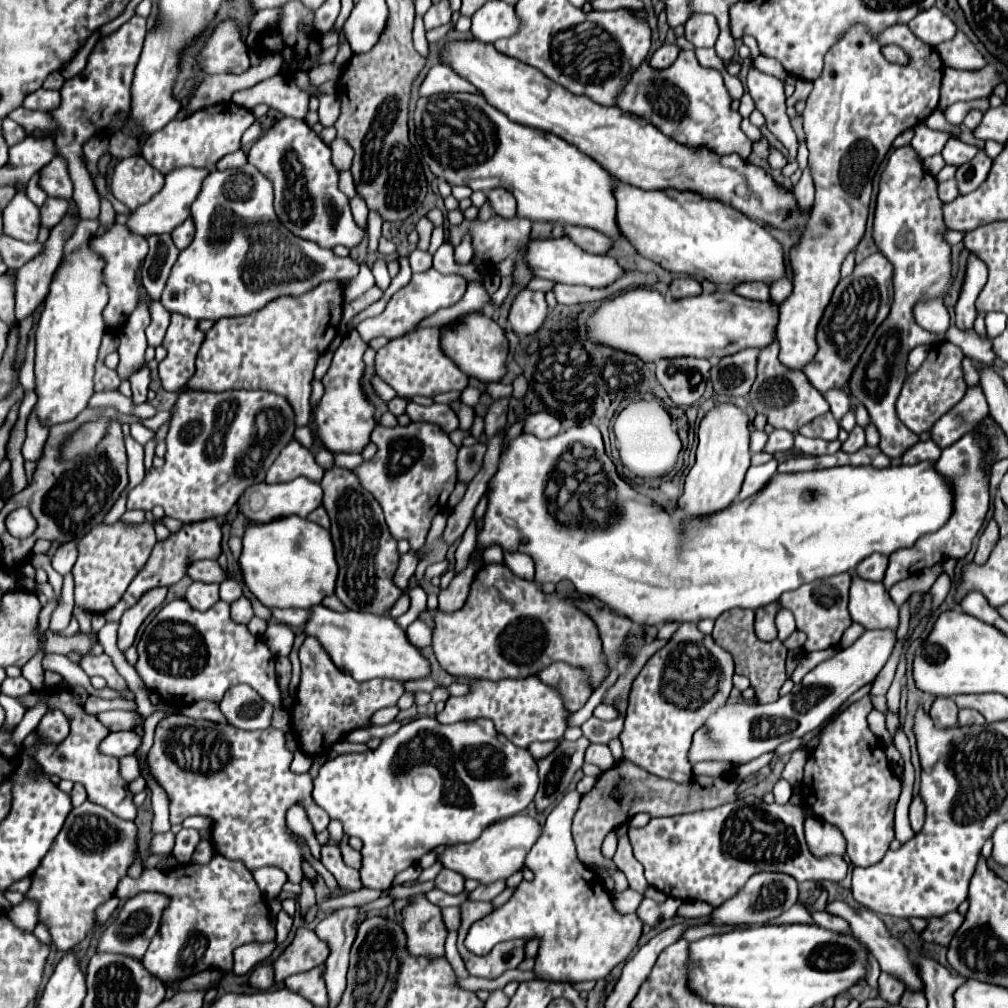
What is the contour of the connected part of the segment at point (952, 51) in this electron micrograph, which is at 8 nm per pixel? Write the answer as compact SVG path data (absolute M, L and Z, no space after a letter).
M957 31L957 35L951 41L939 43L935 49L941 55L945 67L981 69L987 65L985 57L977 51L977 47L969 41L969 37L963 31Z

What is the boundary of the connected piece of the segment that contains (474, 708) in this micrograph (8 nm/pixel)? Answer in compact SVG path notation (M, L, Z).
M537 677L501 679L501 681L473 681L471 693L465 697L451 697L445 709L437 715L439 723L457 723L485 717L495 723L495 729L517 747L527 749L535 741L561 739L567 729L567 711L561 695L553 687L545 687Z

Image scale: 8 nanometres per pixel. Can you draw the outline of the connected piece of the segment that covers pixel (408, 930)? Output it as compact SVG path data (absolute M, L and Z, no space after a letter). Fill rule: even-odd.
M425 895L411 897L413 903L403 911L403 931L407 935L405 951L413 957L439 957L443 955L443 943L447 937L447 929L443 925L441 909L427 901ZM433 919L433 921L425 921Z

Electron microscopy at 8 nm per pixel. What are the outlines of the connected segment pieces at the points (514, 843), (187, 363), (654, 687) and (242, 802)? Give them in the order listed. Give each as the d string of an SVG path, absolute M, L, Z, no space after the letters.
M513 815L503 821L491 823L483 835L475 843L465 843L465 845L451 845L447 847L441 855L439 861L445 869L461 873L465 879L477 879L483 885L495 883L499 879L511 877L517 869L523 867L525 855L531 851L535 839L539 839L539 823L533 817L527 815Z
M171 313L171 325L163 339L167 357L159 363L159 377L167 391L181 391L195 373L195 357L205 339L199 321Z
M681 623L675 635L661 647L635 677L629 697L629 709L625 715L625 729L621 733L623 757L631 763L643 767L645 771L671 779L677 783L687 783L691 779L691 763L687 759L693 733L703 727L707 717L721 709L733 689L733 657L729 651L719 647L711 635L703 635L695 623Z
M171 715L159 721L155 743L149 751L149 767L157 783L169 795L171 823L201 815L213 823L213 849L241 861L249 871L265 865L287 871L291 883L301 883L301 849L285 823L289 807L301 803L315 833L329 825L329 815L311 797L311 775L293 775L289 765L293 753L285 747L285 735L273 727L263 731L239 731L231 725L195 721Z

